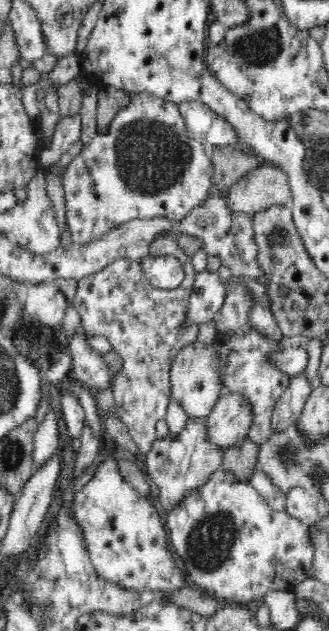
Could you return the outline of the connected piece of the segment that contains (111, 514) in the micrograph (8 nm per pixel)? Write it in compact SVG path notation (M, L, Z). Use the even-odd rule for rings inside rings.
M118 455L106 456L96 466L94 474L76 493L74 512L78 524L83 528L91 566L94 566L96 574L107 582L134 592L146 590L158 592L180 588L188 580L185 578L180 565L172 558L172 553L166 542L167 531L160 519L160 514L146 496L142 496L125 480Z

